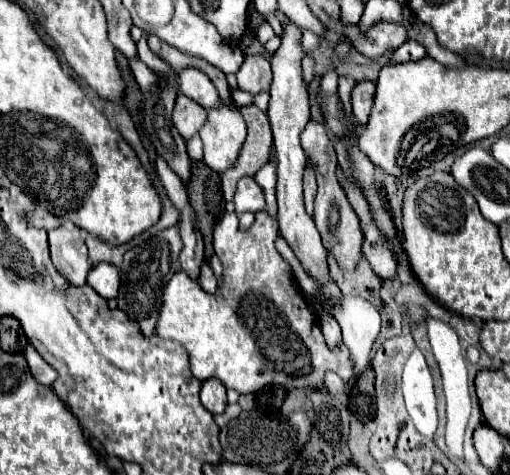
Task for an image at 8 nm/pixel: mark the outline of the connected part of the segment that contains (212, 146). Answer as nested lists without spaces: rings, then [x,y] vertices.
[[[219,103],[207,111],[207,121],[199,129],[203,139],[203,161],[217,173],[229,169],[241,151],[247,129],[235,103]]]

